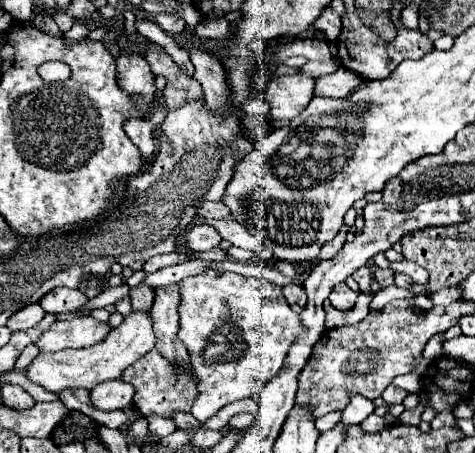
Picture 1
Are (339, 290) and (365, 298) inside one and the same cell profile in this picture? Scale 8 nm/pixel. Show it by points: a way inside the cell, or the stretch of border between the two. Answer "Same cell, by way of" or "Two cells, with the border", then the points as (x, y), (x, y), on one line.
Two cells, with the border (345, 310), (350, 310), (355, 307), (359, 294)

